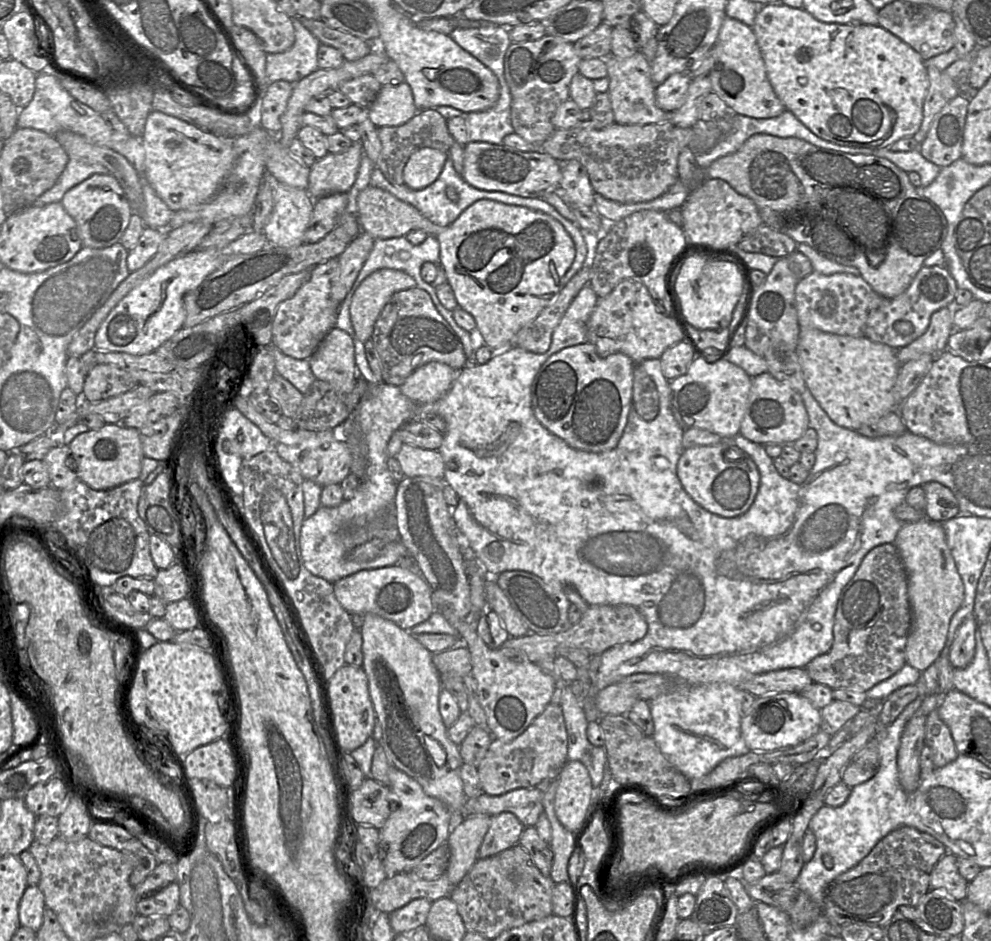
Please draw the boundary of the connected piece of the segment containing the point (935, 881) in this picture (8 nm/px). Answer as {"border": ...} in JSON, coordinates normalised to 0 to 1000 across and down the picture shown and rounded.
{"border":[[[955,905],[943,919],[938,931],[938,946],[952,946],[966,957],[973,957],[978,937],[973,934],[966,921],[966,911]]]}

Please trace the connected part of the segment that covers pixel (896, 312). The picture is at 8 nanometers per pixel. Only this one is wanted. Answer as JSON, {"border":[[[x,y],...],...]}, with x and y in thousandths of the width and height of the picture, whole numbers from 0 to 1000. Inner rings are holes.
{"border":[[[931,283],[913,310],[901,318],[893,318],[891,323],[878,332],[874,345],[873,357],[879,362],[894,366],[908,371],[919,366],[935,351],[939,335],[946,329],[964,323],[966,302],[955,283]],[[906,341],[917,341],[922,350],[917,356],[911,357],[902,350]]]}

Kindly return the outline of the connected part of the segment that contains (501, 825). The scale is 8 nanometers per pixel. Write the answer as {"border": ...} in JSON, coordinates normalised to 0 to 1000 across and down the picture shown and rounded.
{"border":[[[515,863],[496,867],[493,881],[483,901],[482,912],[498,910],[523,897],[529,880],[525,871]]]}

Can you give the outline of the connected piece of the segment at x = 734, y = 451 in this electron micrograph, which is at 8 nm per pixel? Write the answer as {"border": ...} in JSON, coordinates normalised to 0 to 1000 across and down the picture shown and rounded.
{"border":[[[740,467],[690,477],[683,493],[683,505],[700,533],[717,545],[734,550],[754,544],[767,516],[767,503],[762,491],[740,471]]]}

